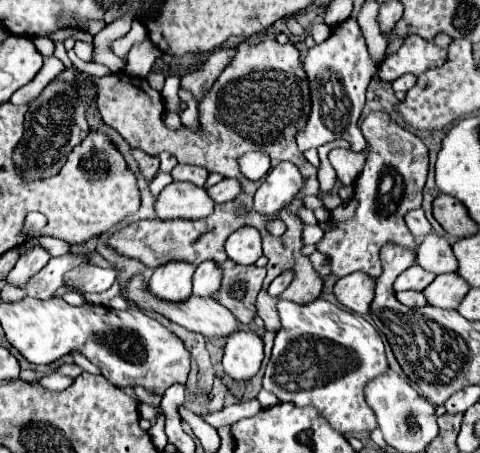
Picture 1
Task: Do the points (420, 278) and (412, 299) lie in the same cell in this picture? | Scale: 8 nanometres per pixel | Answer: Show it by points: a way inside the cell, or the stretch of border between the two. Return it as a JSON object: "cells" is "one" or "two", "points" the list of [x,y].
{"cells":"two","points":[[396,292],[414,290],[423,293]]}

